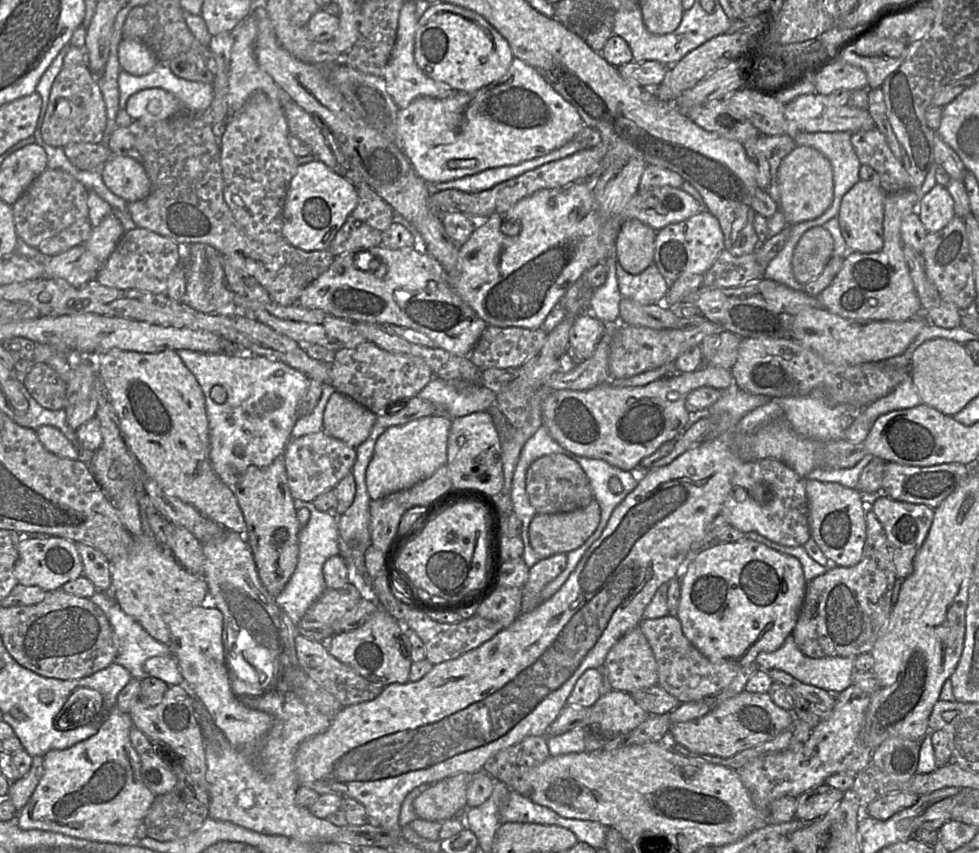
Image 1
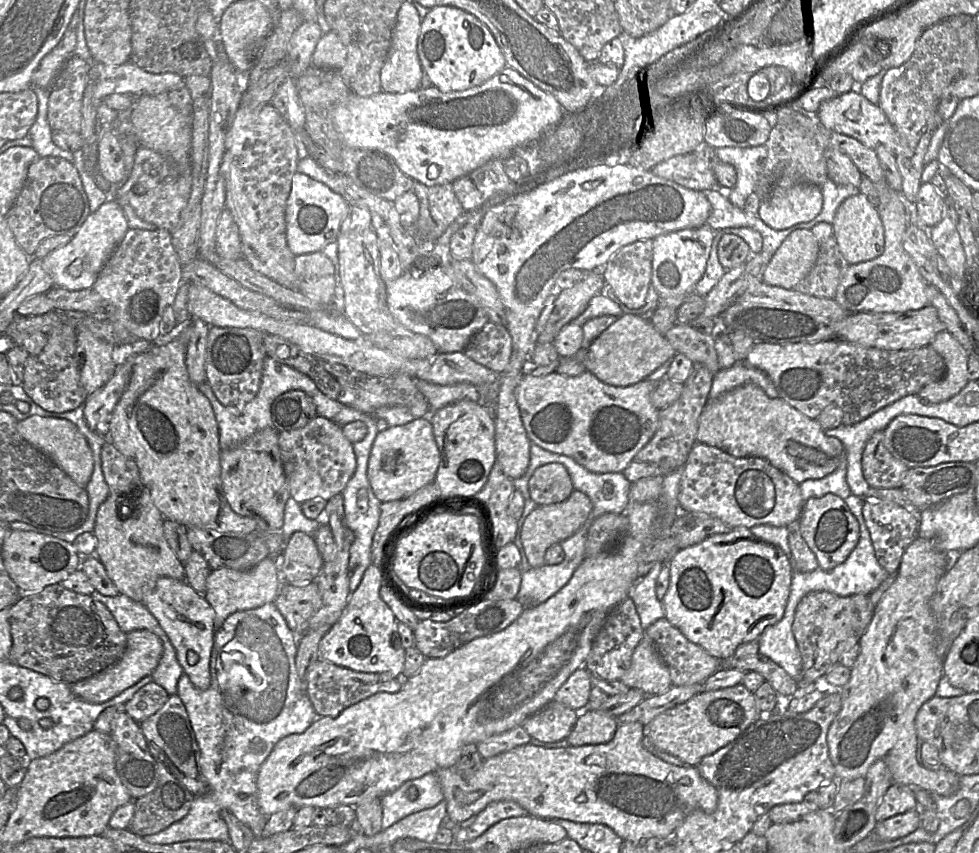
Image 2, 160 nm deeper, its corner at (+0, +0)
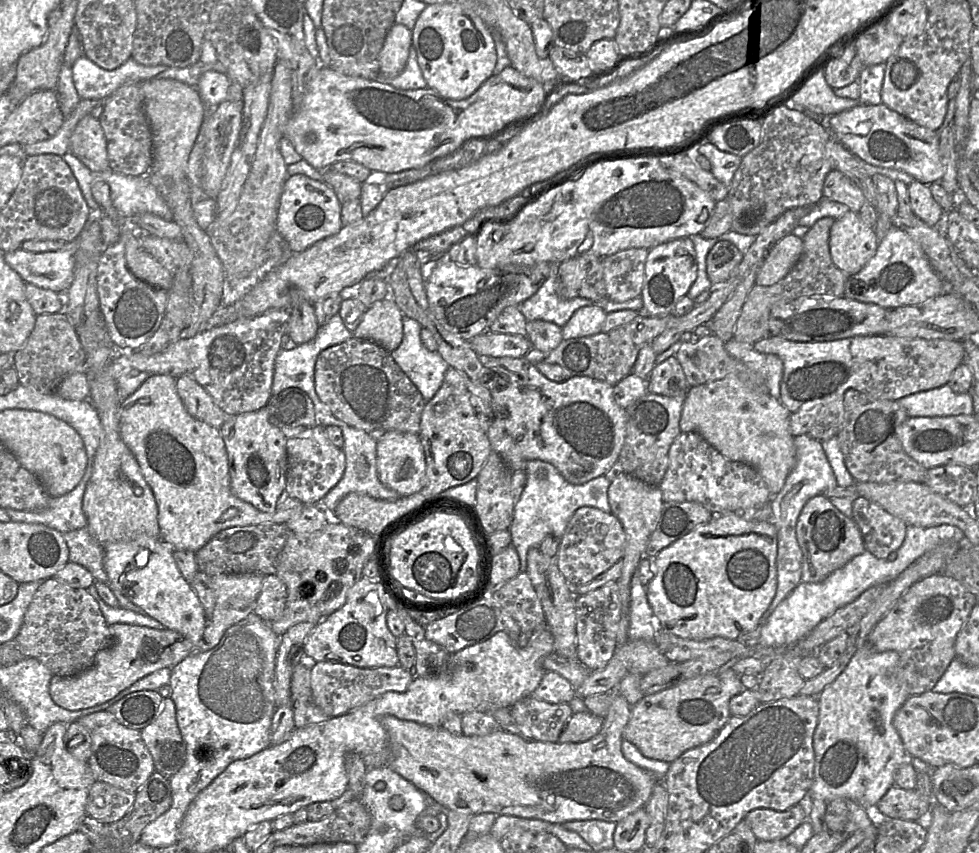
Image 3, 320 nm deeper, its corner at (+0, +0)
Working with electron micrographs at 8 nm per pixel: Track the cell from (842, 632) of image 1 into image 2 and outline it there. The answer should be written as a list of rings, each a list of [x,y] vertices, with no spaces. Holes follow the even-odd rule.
[[[827,591],[811,592],[798,603],[792,632],[802,658],[802,675],[797,679],[799,692],[806,692],[811,684],[839,663],[840,657],[859,643],[874,614],[869,595],[838,596]]]

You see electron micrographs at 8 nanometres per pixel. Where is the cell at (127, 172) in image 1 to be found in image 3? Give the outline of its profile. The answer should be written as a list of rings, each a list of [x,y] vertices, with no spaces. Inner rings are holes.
[[[91,114],[76,125],[69,141],[69,151],[92,171],[110,169],[103,128]]]

